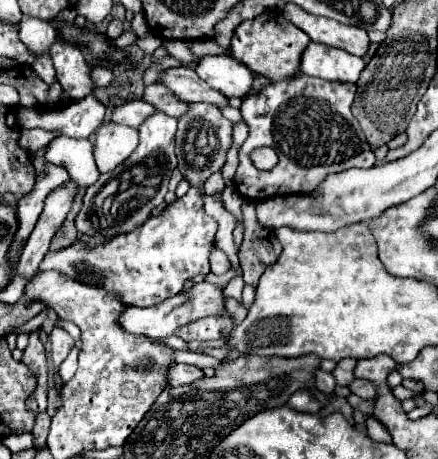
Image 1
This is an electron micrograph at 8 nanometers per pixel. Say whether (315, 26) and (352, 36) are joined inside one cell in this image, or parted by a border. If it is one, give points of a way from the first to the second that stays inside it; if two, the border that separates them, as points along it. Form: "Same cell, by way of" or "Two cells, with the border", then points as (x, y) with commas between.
Same cell, by way of (334, 31)

